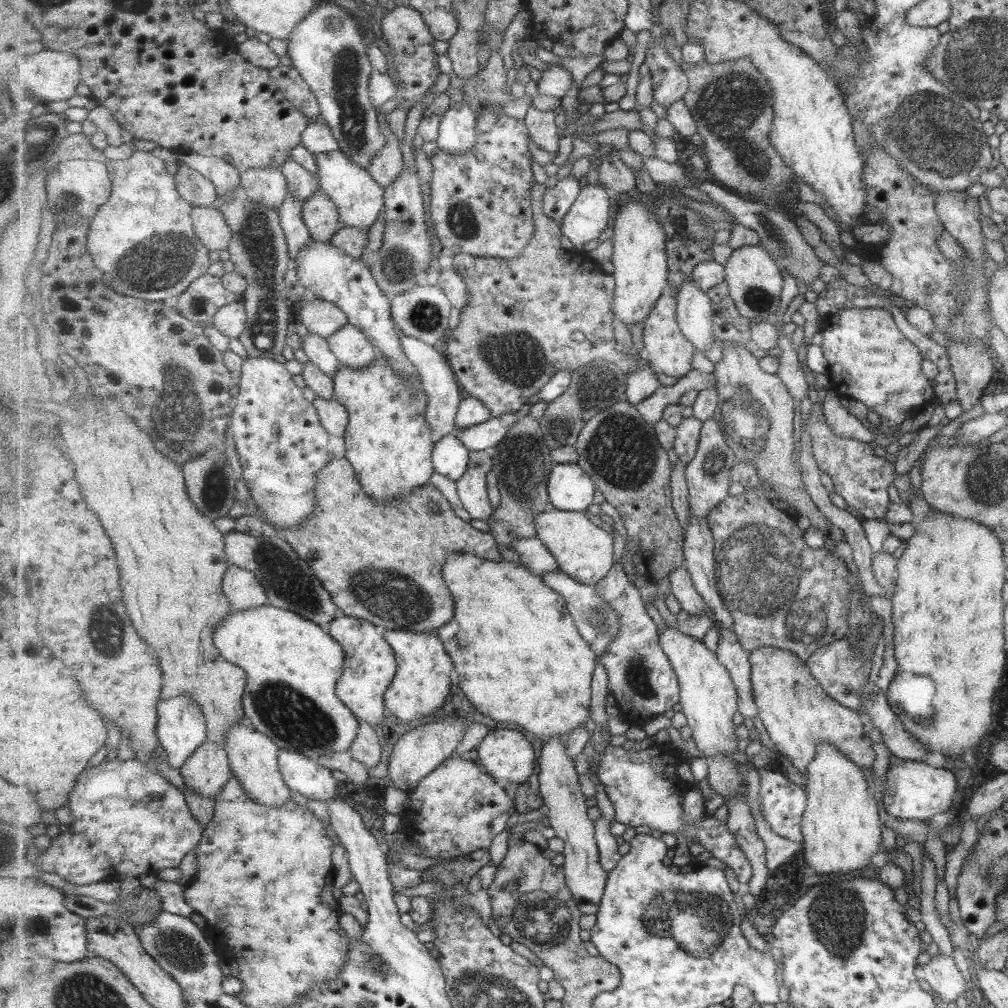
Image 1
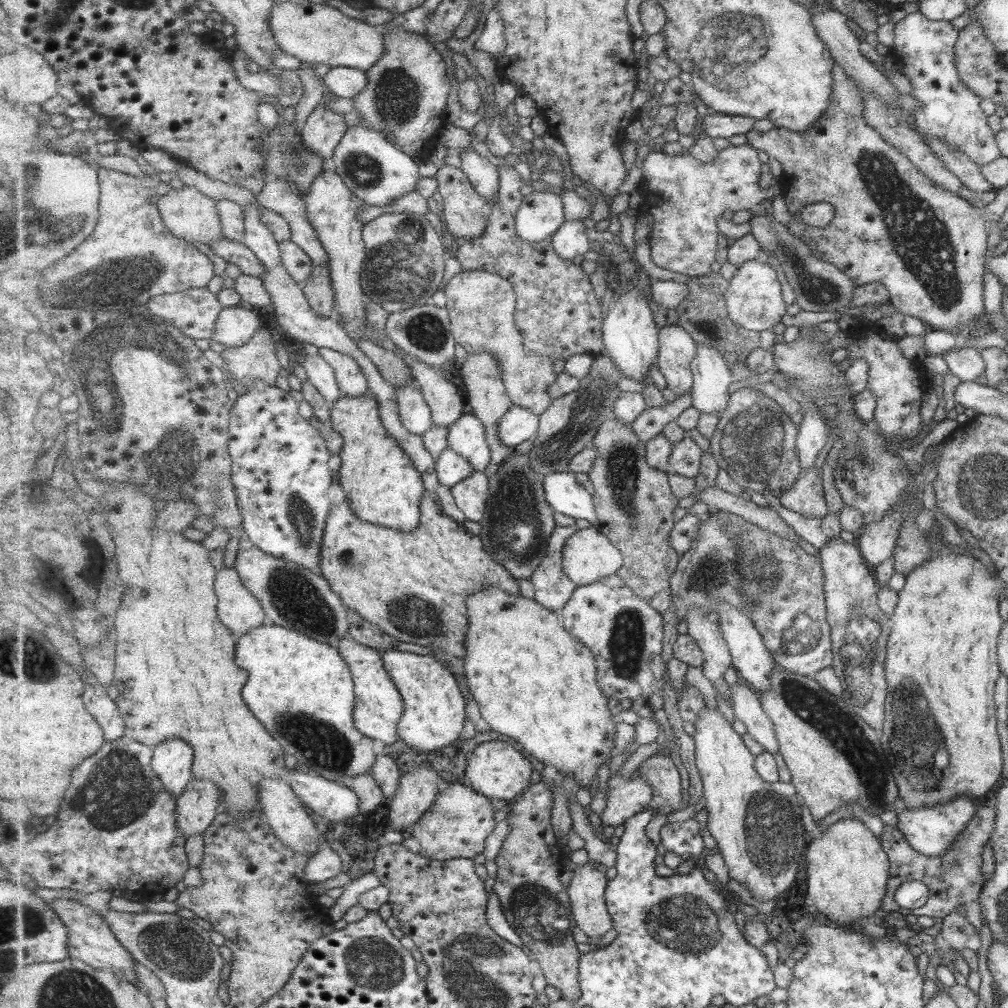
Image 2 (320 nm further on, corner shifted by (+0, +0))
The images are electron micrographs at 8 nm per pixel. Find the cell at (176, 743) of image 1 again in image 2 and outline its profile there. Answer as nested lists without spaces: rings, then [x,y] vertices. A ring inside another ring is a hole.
[[[172,738],[154,748],[152,766],[176,798],[183,796],[194,778],[194,748],[182,738]]]

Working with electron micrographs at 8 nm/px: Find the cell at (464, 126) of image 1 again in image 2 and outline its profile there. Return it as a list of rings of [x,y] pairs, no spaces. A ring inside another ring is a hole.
[[[472,148],[460,152],[462,156],[461,166],[463,173],[474,184],[475,190],[482,195],[483,198],[494,202],[500,191],[501,178],[499,169],[485,157],[479,156],[473,152]]]

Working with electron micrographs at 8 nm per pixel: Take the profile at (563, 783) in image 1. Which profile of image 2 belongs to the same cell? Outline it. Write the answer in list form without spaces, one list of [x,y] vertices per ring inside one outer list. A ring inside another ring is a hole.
[[[590,863],[573,867],[574,876],[567,887],[578,927],[589,936],[590,945],[597,949],[603,936],[614,928],[614,919],[606,903],[610,878]]]

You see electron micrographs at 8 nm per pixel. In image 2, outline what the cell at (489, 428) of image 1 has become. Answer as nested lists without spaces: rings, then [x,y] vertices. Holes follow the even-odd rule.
[[[514,404],[500,422],[499,436],[507,446],[515,448],[528,440],[534,440],[539,429],[540,416]]]

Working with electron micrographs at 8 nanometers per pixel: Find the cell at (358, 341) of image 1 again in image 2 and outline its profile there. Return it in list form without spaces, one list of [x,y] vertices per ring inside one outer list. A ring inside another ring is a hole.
[[[330,348],[319,349],[319,354],[333,367],[344,396],[363,396],[370,391],[370,383],[362,367],[350,355]]]

